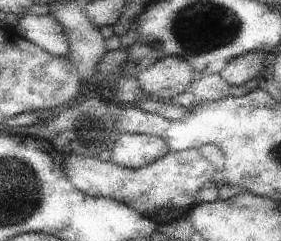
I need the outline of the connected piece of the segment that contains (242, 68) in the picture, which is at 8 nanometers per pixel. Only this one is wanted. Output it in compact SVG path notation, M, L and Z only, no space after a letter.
M260 52L244 53L244 55L232 59L220 74L231 86L244 85L254 77L260 77L264 57L265 55Z

